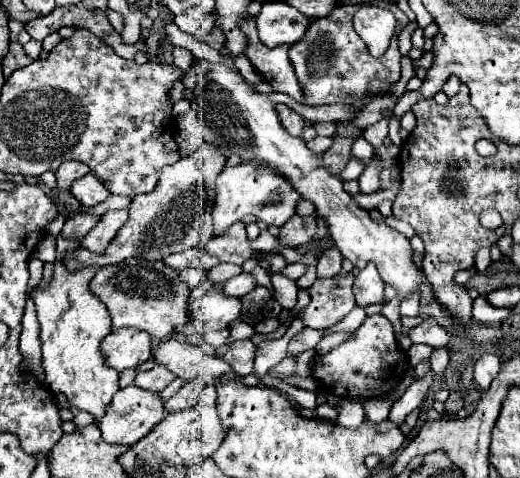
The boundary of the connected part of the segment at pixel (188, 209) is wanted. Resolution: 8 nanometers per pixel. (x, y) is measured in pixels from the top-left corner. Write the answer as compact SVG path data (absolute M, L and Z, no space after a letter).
M202 144L196 154L180 158L172 166L162 168L162 176L156 188L148 194L140 194L130 204L128 222L118 230L104 254L92 254L90 250L76 250L68 258L68 270L80 270L80 266L106 266L118 264L126 258L148 258L162 260L172 252L202 246L212 238L212 204L214 204L214 180L226 166L222 156L212 146Z

